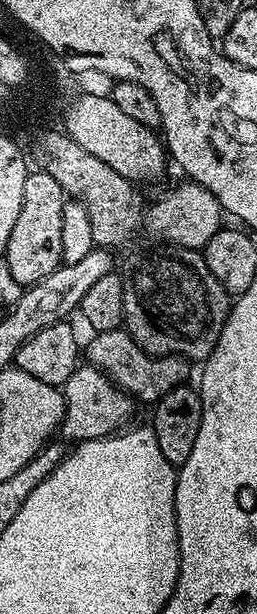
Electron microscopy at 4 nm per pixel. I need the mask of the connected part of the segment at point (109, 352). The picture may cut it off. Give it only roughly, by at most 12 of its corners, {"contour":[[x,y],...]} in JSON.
{"contour":[[125,328],[94,333],[89,364],[139,402],[187,384],[183,358],[153,357]]}

